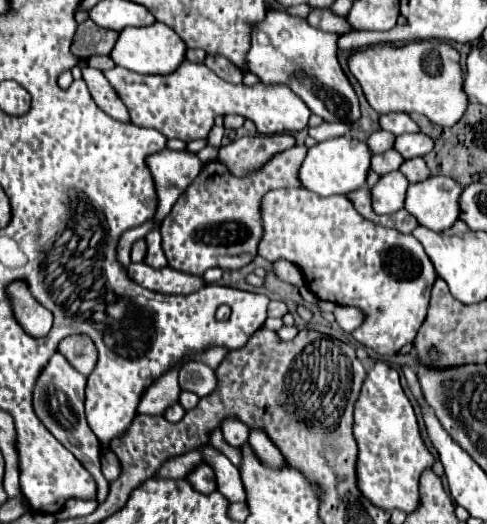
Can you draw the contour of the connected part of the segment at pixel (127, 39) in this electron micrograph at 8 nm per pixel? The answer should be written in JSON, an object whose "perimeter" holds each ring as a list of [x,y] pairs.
{"perimeter":[[[153,23],[149,27],[129,27],[119,33],[119,39],[111,51],[111,59],[115,65],[121,65],[125,69],[145,73],[145,75],[169,75],[173,73],[181,61],[185,61],[187,47],[179,39],[179,35],[167,27],[165,23]]]}

